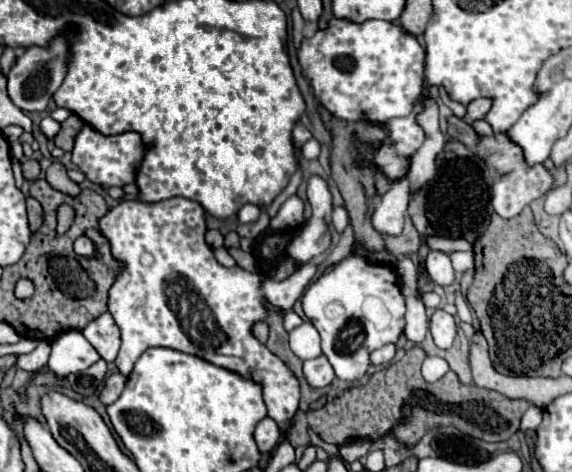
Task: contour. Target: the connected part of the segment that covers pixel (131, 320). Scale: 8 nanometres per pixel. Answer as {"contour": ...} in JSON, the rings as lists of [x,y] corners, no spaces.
{"contour":[[[170,198],[154,204],[122,200],[116,208],[108,210],[108,214],[100,220],[100,232],[104,232],[104,236],[108,236],[110,240],[112,256],[124,262],[124,270],[116,278],[116,284],[112,284],[110,298],[108,298],[108,310],[112,312],[122,332],[122,346],[116,358],[118,370],[124,376],[128,376],[140,354],[152,346],[166,346],[186,354],[200,356],[216,366],[228,368],[232,372],[240,372],[242,376],[260,382],[264,386],[264,402],[268,406],[268,416],[278,424],[280,432],[288,436],[288,430],[294,424],[294,416],[298,412],[298,402],[300,402],[298,380],[278,356],[274,356],[264,344],[260,344],[252,336],[250,328],[254,322],[264,320],[268,314],[268,310],[262,304],[262,298],[270,298],[274,306],[290,310],[294,302],[302,298],[308,284],[316,278],[318,264],[312,262],[304,264],[300,272],[296,272],[294,276],[282,282],[262,278],[260,274],[256,272],[252,274],[240,266],[226,268],[218,264],[214,252],[204,242],[204,232],[206,232],[204,208],[198,202],[186,198]]]}

